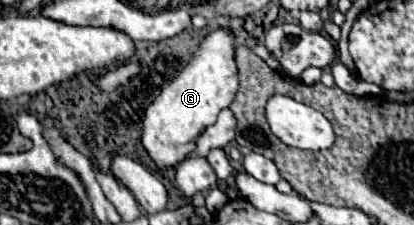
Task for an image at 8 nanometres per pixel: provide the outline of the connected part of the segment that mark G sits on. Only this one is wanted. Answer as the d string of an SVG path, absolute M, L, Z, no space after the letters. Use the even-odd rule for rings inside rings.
M220 27L200 39L190 63L166 85L144 113L142 145L160 167L174 167L184 161L194 147L196 137L216 121L224 107L236 97L240 77L236 67L236 35L232 29Z

